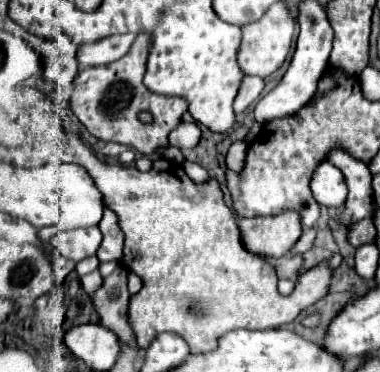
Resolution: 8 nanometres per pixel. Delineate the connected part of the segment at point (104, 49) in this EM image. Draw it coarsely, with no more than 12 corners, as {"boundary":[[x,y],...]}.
{"boundary":[[133,34],[77,50],[79,68],[103,66],[127,54]]}

